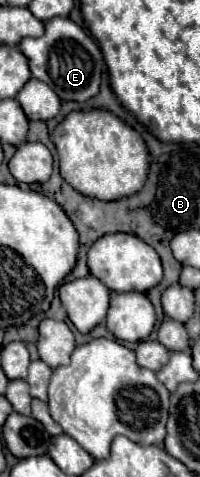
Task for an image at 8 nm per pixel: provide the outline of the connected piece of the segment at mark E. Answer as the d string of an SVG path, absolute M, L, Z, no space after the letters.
M53 18L45 22L45 34L41 38L25 38L19 42L19 50L29 60L33 78L45 82L61 100L85 102L99 92L99 78L103 70L103 54L95 40L89 38L71 18Z

